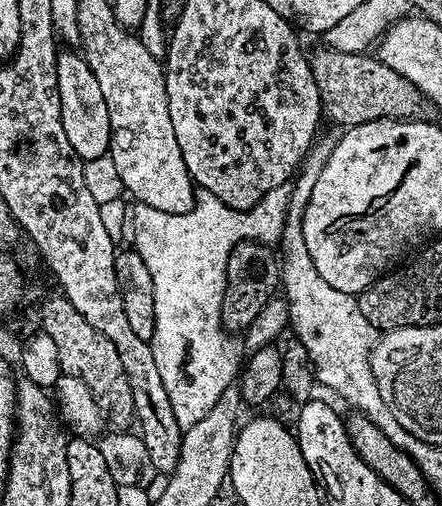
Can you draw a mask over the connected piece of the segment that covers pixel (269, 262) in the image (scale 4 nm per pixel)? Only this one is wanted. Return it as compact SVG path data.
M245 240L234 245L229 253L227 284L224 300L221 301L220 321L223 330L227 333L246 332L253 317L265 309L270 299L276 298L280 287L280 260L268 244Z

